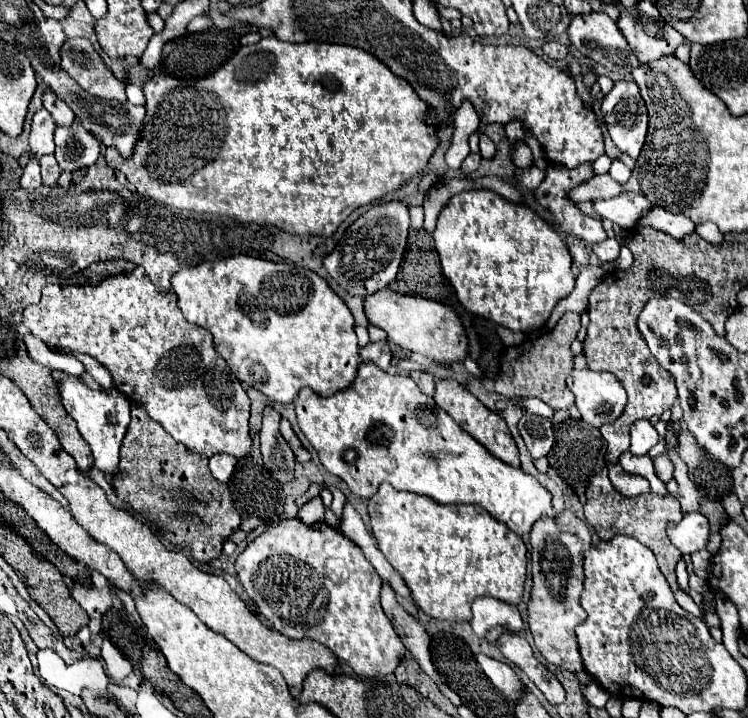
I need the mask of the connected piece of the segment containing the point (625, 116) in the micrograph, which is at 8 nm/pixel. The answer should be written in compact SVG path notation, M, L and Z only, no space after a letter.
M630 79L614 83L602 101L602 113L616 147L638 159L648 131L648 113L638 85Z

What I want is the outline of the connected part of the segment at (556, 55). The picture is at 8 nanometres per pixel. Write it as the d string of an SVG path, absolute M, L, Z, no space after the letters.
M548 41L548 43L544 43L542 51L544 51L550 59L554 59L554 61L564 59L564 57L568 55L568 47L562 45L562 43L556 43L556 41Z

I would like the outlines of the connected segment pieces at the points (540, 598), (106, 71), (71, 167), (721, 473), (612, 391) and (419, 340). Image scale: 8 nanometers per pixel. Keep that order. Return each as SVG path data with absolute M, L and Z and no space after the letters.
M566 509L558 513L556 519L540 519L530 533L530 545L534 587L528 603L528 625L534 635L534 643L548 663L572 673L580 673L584 669L574 631L578 623L586 621L586 611L582 611L580 595L584 587L582 559L584 553L592 547L590 529L570 509Z
M68 39L62 49L60 67L76 79L76 83L86 89L90 95L102 99L116 99L120 103L126 101L126 83L116 79L104 59L94 51L90 41L86 39Z
M80 123L72 127L56 127L56 159L62 171L80 171L88 169L100 157L100 141L86 131Z
M682 431L678 435L678 455L688 465L688 475L698 487L700 495L712 501L722 501L728 493L732 493L732 469L708 455L696 439Z
M572 369L566 383L576 397L574 405L582 419L592 427L600 428L616 421L626 407L626 389L610 373Z
M390 289L378 291L374 295L366 297L364 313L370 321L370 325L380 327L388 333L388 339L396 345L420 353L424 357L430 357L436 363L452 365L462 363L468 357L468 337L462 327L460 317L456 315L454 307L442 305L438 301L430 301L424 297L410 297L410 295L398 295Z

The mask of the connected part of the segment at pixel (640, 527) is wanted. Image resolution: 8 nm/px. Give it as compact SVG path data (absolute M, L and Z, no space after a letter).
M604 467L588 485L586 489L586 505L584 505L584 515L586 521L596 529L596 533L604 539L610 541L616 535L630 535L634 539L638 539L640 543L644 543L658 559L658 567L662 571L662 575L668 579L670 587L674 591L680 591L680 585L676 581L676 561L680 559L680 551L670 543L668 535L666 535L666 525L670 523L678 523L678 519L682 519L682 511L680 511L680 503L668 495L668 497L658 497L656 493L644 493L644 495L636 495L636 497L624 497L618 495L618 491L614 489L614 485L608 479L608 469Z

